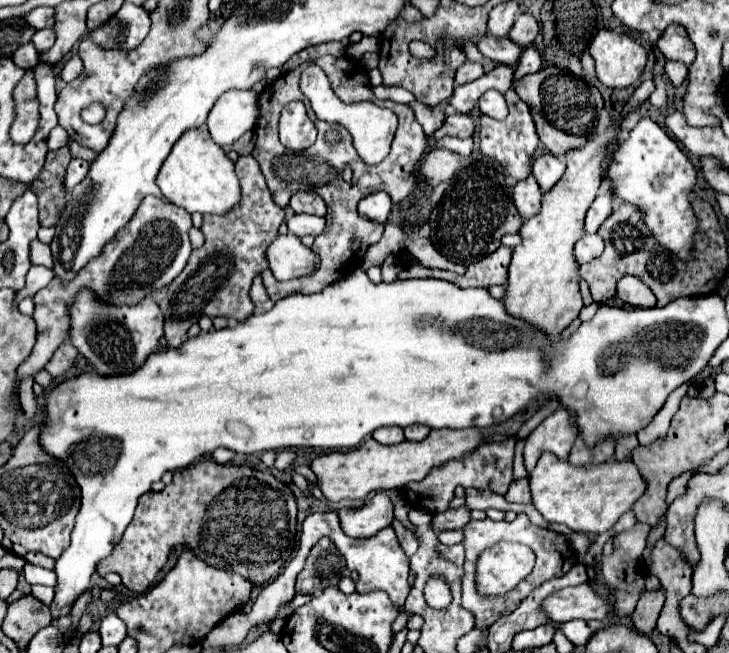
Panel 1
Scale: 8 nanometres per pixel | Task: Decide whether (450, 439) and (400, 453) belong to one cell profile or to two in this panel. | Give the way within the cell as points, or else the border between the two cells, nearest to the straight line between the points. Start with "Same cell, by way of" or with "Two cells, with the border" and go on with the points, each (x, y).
Same cell, by way of (425, 455)

